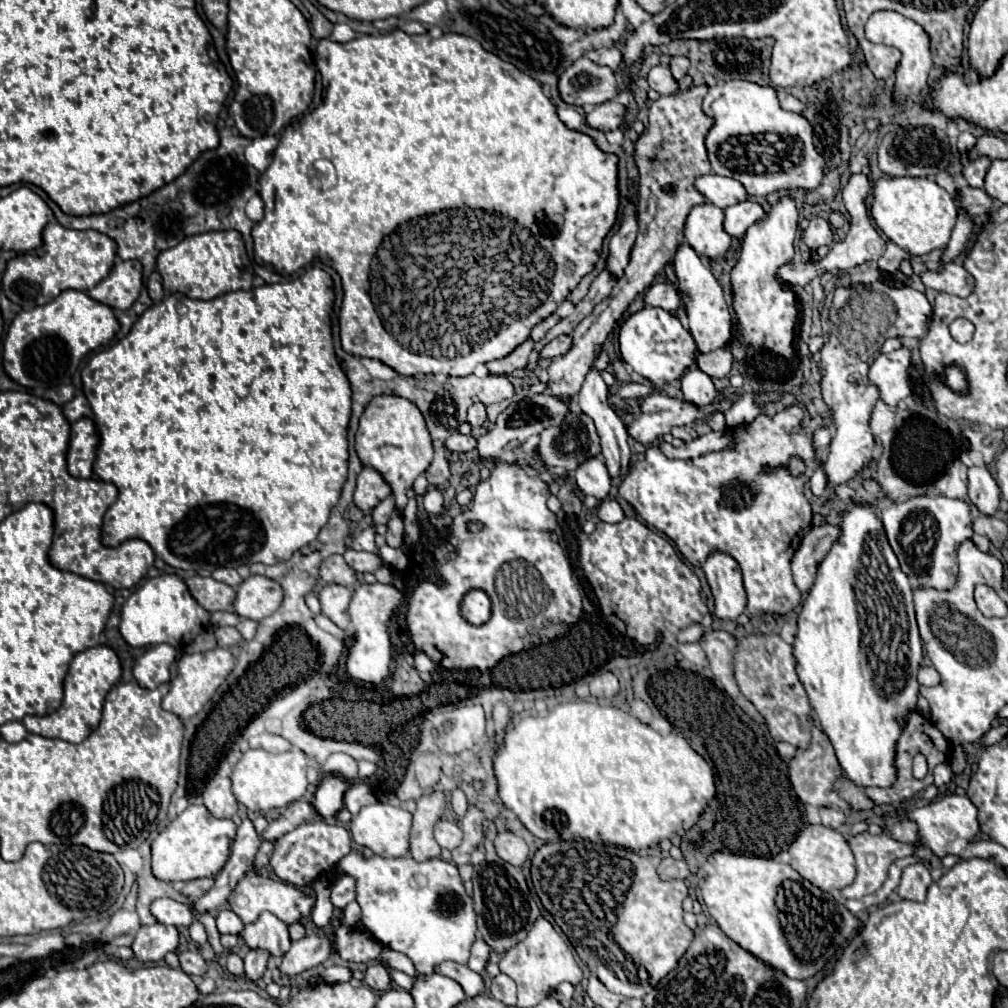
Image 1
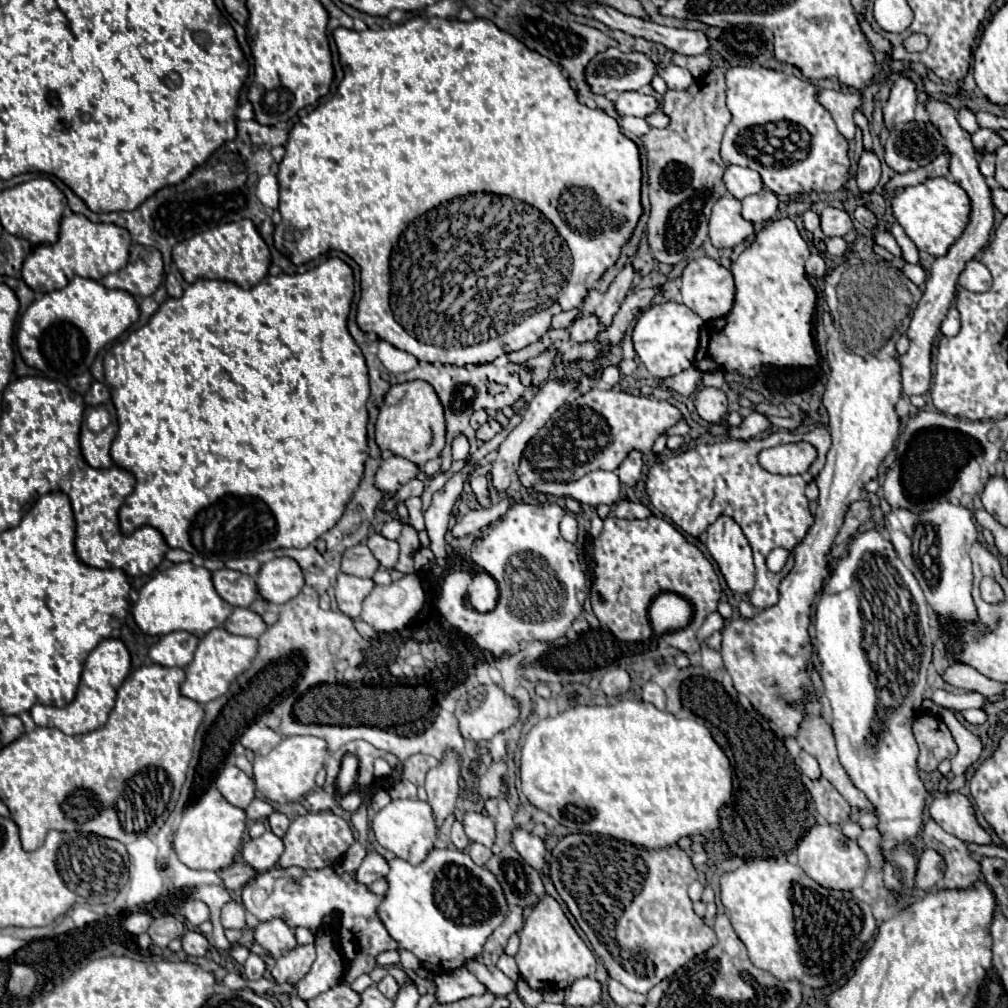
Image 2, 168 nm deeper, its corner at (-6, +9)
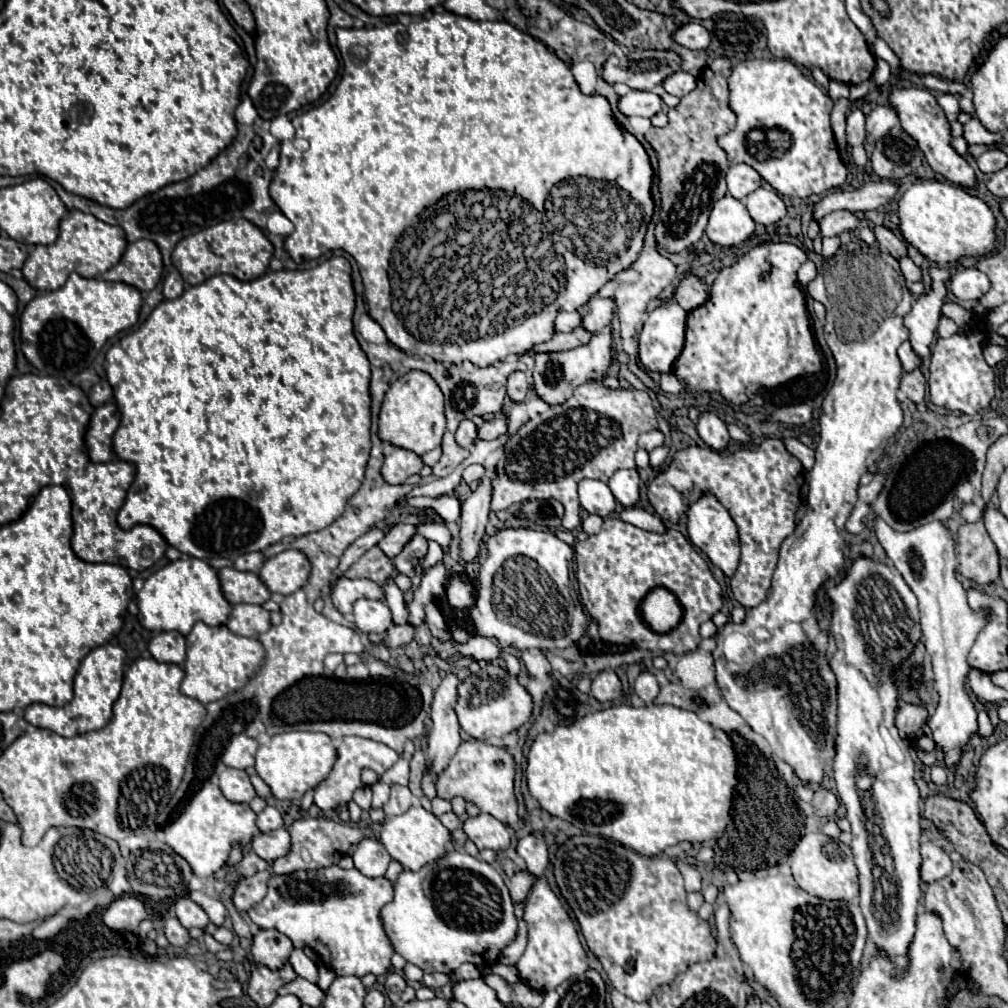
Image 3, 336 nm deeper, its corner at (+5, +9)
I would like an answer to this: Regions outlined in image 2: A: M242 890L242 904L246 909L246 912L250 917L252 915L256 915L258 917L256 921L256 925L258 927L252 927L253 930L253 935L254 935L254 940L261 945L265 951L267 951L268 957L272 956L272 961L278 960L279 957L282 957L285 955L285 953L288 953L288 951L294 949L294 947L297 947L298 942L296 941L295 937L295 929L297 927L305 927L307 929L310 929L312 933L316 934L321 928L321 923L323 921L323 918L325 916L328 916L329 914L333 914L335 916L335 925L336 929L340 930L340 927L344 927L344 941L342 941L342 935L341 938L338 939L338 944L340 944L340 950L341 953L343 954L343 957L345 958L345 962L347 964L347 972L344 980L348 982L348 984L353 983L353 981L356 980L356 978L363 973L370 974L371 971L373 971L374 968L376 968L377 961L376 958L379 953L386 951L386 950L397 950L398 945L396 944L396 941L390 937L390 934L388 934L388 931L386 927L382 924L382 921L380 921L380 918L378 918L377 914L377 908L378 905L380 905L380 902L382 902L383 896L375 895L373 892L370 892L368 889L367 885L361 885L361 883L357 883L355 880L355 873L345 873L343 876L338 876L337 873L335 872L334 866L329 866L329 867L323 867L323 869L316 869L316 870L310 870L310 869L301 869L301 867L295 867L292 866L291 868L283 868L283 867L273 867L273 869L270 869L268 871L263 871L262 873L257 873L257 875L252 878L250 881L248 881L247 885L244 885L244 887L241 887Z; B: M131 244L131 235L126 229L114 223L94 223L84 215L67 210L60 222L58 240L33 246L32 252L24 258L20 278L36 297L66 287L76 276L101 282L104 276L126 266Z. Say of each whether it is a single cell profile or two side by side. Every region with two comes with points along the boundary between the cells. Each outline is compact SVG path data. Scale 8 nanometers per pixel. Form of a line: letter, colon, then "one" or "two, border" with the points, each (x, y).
A: two, border (258, 922), (278, 916), (294, 930)
B: one

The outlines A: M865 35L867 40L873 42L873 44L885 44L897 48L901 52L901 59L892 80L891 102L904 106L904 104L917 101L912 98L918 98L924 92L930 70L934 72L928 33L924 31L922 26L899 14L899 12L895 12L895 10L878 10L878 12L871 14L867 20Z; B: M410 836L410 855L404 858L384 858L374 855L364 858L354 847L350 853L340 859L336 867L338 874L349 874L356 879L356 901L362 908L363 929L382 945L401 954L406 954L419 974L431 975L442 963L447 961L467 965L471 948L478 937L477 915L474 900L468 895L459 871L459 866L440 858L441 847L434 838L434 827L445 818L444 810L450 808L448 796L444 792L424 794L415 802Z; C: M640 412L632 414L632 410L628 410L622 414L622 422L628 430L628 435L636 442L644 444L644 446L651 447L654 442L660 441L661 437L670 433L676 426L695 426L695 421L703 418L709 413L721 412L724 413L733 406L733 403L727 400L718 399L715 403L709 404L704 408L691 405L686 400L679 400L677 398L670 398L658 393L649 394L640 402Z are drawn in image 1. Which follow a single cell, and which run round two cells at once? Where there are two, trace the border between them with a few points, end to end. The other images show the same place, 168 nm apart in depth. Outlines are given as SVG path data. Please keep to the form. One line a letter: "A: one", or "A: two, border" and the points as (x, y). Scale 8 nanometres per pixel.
A: one
B: two, border (409, 855), (418, 861), (430, 857), (439, 857)
C: one

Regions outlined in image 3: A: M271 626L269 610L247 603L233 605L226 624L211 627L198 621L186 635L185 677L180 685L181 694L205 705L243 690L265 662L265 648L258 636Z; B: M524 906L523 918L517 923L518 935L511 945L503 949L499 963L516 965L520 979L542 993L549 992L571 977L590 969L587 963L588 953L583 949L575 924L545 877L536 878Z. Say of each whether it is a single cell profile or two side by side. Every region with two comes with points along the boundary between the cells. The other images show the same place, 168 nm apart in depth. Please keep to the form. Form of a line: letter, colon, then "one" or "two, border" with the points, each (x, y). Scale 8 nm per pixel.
A: two, border (226, 624), (232, 632), (257, 638)
B: two, border (521, 918), (527, 923), (528, 938), (526, 947), (516, 964)

